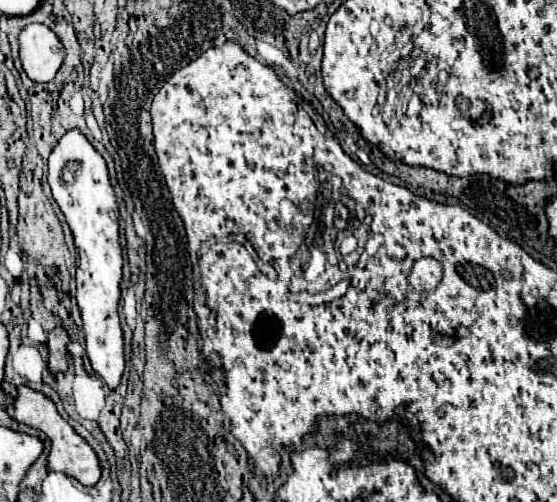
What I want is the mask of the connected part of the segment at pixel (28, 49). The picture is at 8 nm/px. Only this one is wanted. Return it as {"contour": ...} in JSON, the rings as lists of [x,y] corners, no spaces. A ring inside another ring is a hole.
{"contour":[[[28,24],[20,36],[20,64],[32,82],[50,82],[64,60],[58,36],[44,24]]]}

